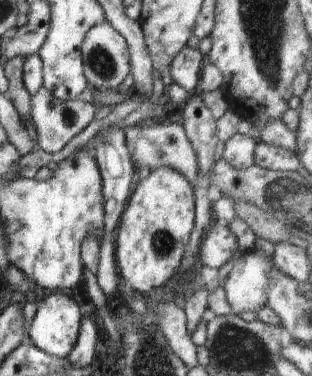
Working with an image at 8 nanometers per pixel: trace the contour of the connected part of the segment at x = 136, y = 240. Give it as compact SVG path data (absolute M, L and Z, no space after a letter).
M162 167L150 171L130 196L117 228L115 259L119 276L144 296L151 288L171 281L177 276L194 221L193 186L177 170Z

